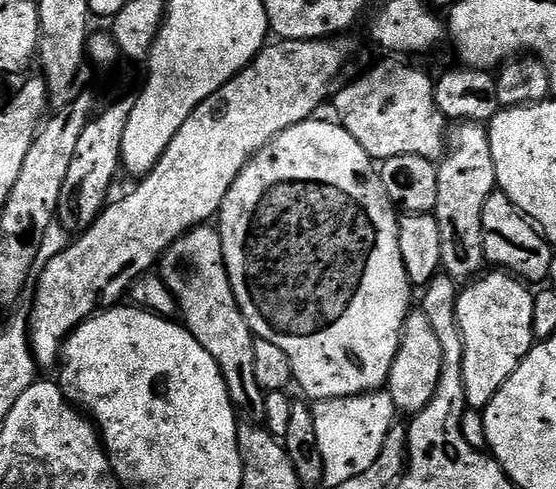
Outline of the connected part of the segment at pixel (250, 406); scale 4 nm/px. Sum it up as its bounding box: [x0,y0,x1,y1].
[157,224,267,423]

